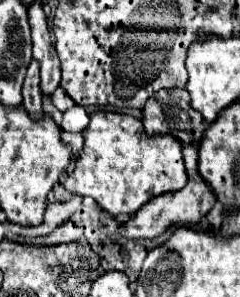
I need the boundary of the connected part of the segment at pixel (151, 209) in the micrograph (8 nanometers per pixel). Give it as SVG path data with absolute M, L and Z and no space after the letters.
M184 145L182 149L184 153L184 163L186 163L186 173L188 173L188 183L186 187L182 187L182 191L174 191L174 195L160 195L158 199L150 199L150 203L146 203L146 207L142 207L142 211L138 211L138 215L132 215L120 235L126 239L154 239L158 235L162 235L168 227L172 225L196 225L200 223L200 219L214 207L216 197L210 191L210 187L204 183L204 179L198 175L198 145Z

